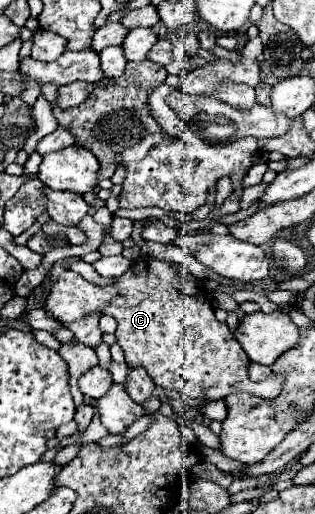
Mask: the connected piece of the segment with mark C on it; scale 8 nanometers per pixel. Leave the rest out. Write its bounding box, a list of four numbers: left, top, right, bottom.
[45,257,281,401]

